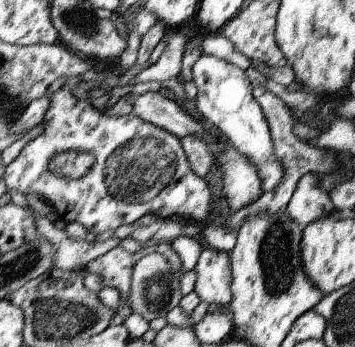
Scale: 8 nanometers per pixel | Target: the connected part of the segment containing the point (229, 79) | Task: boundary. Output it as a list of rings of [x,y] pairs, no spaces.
[[[202,54],[191,73],[197,86],[197,111],[209,125],[219,129],[220,135],[225,135],[226,149],[235,149],[250,160],[261,181],[263,193],[278,189],[285,171],[276,159],[269,125],[259,103],[253,98],[252,84],[246,71],[223,59]]]

